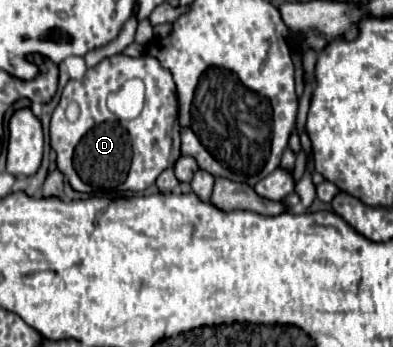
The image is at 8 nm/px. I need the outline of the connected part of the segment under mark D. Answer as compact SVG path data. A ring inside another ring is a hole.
M119 53L87 69L81 81L69 79L51 117L51 147L57 153L57 169L67 177L69 185L75 191L95 193L103 189L111 193L141 193L179 159L179 129L181 127L177 123L177 91L173 75L151 55L135 59ZM131 77L139 77L145 83L145 107L139 119L117 123L115 115L107 109L107 95ZM69 103L79 105L79 119L75 123L69 123L65 117Z

